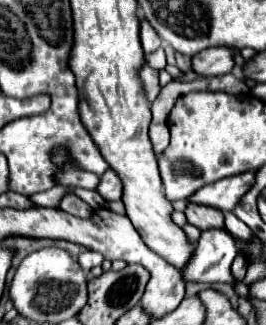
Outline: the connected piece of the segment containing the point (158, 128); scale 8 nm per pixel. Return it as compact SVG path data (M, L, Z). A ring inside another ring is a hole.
M151 125L149 127L149 137L151 137L151 143L153 143L153 149L159 153L163 151L167 145L169 145L169 129L167 125Z

